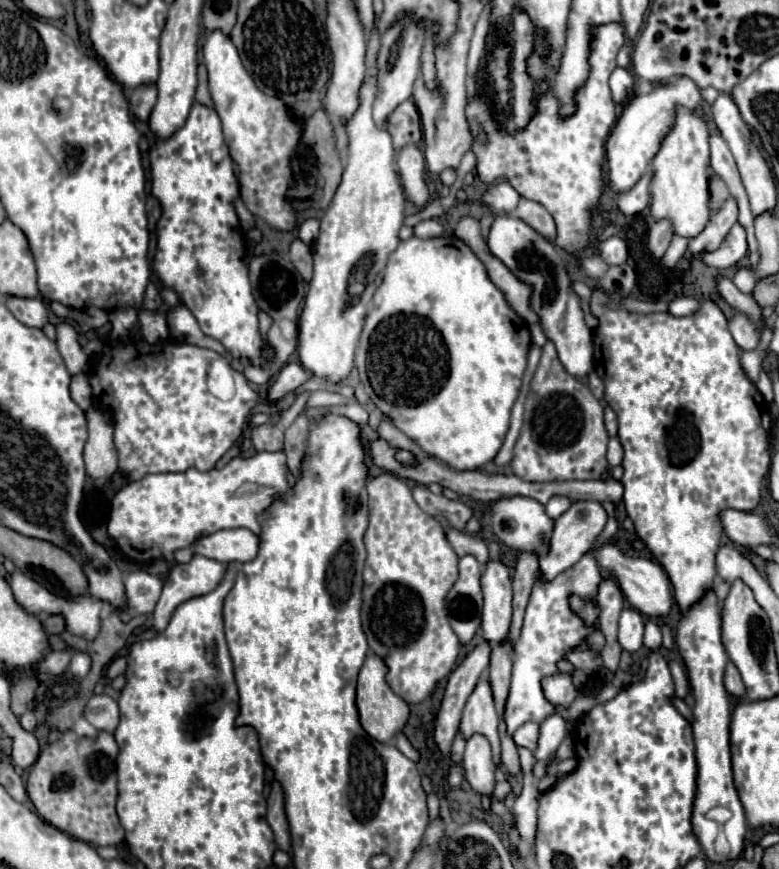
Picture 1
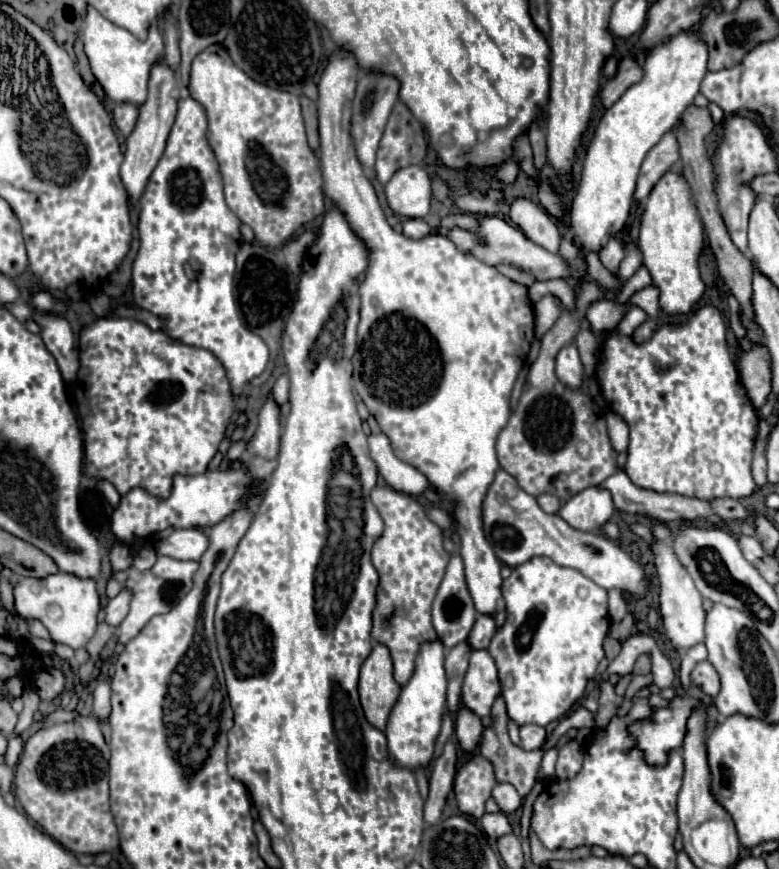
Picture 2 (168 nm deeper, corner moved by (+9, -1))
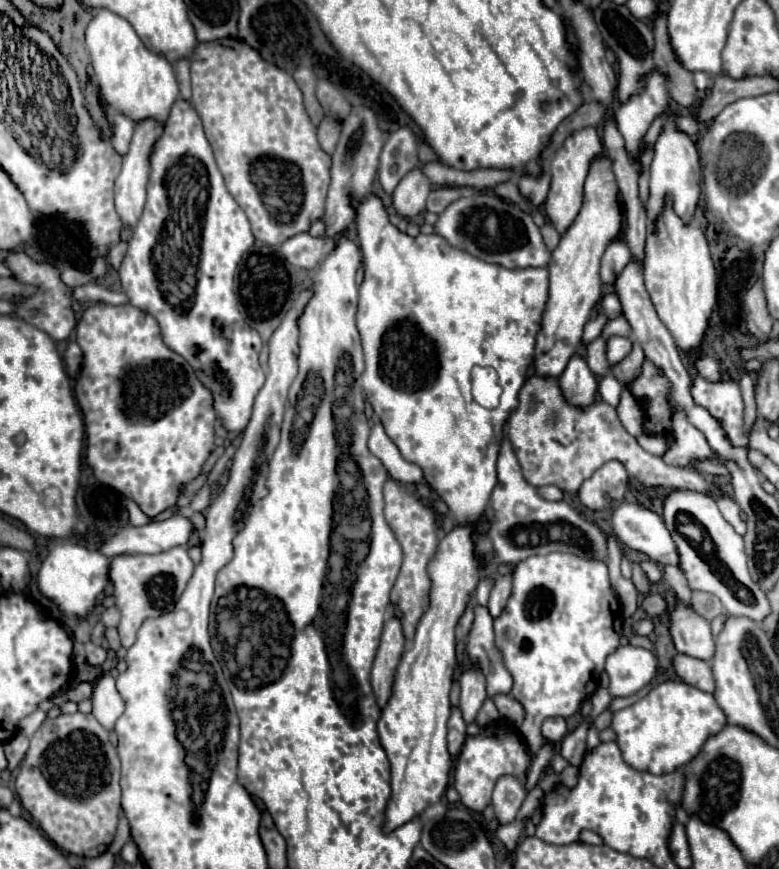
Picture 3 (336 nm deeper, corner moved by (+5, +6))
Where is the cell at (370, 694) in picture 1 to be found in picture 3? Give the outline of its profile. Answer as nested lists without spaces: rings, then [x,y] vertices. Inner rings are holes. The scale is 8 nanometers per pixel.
[[[392,617],[384,623],[384,633],[382,633],[380,647],[378,647],[372,673],[370,673],[372,691],[380,707],[384,707],[390,699],[394,673],[396,673],[396,667],[404,649],[406,649],[406,639],[402,633],[402,625],[396,617]]]

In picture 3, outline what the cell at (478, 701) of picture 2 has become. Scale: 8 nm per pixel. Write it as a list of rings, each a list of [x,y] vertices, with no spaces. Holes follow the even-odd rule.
[[[476,605],[474,607],[474,623],[468,635],[468,655],[470,659],[482,669],[486,683],[488,683],[488,695],[496,693],[510,693],[512,689],[512,675],[506,671],[502,663],[502,655],[494,645],[494,631],[492,631],[492,615],[488,607]]]

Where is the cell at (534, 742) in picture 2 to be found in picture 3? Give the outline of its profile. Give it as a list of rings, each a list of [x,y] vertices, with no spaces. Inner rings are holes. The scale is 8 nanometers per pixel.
[[[550,717],[542,723],[542,735],[550,741],[562,741],[566,733],[568,733],[568,725],[566,719],[562,717]]]

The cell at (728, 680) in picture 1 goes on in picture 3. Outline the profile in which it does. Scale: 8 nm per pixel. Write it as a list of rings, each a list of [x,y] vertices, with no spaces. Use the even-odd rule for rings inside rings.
[[[676,655],[672,659],[672,665],[674,665],[676,675],[684,683],[698,687],[700,691],[714,693],[714,677],[712,677],[712,667],[708,661],[700,661],[688,655]]]

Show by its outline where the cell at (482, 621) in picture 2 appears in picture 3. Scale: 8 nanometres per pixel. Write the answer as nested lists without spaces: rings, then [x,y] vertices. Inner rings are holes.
[[[512,573],[496,575],[496,583],[492,587],[490,601],[488,601],[488,609],[490,609],[492,617],[498,617],[502,613],[508,597],[510,597],[510,591],[512,591]]]

